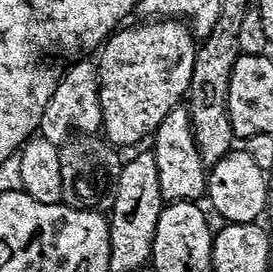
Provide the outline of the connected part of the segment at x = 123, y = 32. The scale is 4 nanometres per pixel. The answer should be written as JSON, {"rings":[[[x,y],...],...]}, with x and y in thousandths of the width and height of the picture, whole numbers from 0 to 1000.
{"rings":[[[564,66],[520,85],[535,88],[491,88],[480,103],[436,99],[388,143],[352,206],[374,393],[370,482],[407,533],[505,529],[531,500],[538,511],[579,474],[586,449],[601,449],[626,404],[670,379],[696,331],[703,243],[725,195],[725,162],[692,88],[619,66]]]}

